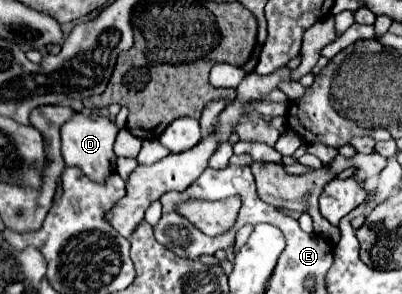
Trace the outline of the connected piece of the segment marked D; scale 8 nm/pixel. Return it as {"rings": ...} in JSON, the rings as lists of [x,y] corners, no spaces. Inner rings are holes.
{"rings":[[[74,113],[68,119],[68,123],[64,123],[60,127],[64,163],[80,167],[84,171],[84,175],[92,177],[94,181],[104,181],[108,177],[108,171],[114,171],[114,167],[116,167],[116,155],[112,151],[116,133],[118,133],[118,127],[110,119],[106,119],[106,117],[92,119],[92,117]]]}

